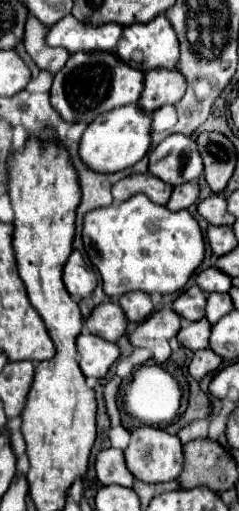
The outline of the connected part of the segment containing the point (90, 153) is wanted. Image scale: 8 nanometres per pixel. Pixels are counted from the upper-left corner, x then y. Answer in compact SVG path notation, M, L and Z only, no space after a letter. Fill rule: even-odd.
M124 105L122 109L114 109L114 113L102 113L96 117L80 139L80 157L82 161L98 171L98 173L114 173L126 167L136 165L150 149L152 143L152 117L142 113L138 105Z

